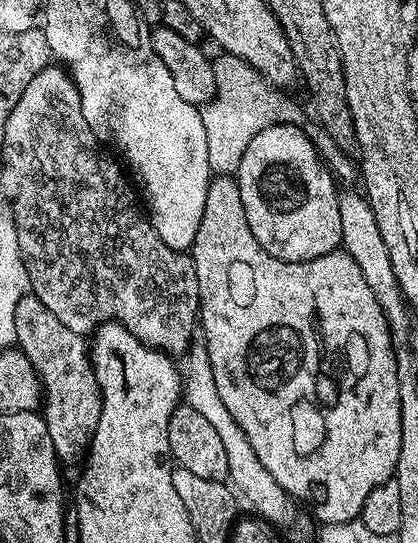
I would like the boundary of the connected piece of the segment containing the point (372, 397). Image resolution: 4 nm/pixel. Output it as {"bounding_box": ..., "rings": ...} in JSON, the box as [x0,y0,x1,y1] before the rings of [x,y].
{"bounding_box":[190,176,402,524],"rings":[[[216,176],[209,182],[206,208],[202,208],[202,222],[198,224],[198,236],[194,236],[190,253],[198,276],[198,322],[205,329],[206,352],[209,353],[218,396],[222,398],[226,411],[245,433],[246,440],[253,446],[262,467],[270,472],[270,476],[290,498],[300,504],[305,502],[312,509],[317,523],[342,524],[359,519],[362,504],[366,496],[370,496],[372,489],[383,482],[393,481],[398,464],[398,448],[402,448],[402,412],[398,396],[396,351],[392,349],[392,334],[388,330],[386,316],[378,300],[374,300],[374,292],[370,292],[370,287],[362,276],[362,268],[358,268],[358,264],[354,264],[349,254],[345,254],[340,248],[309,262],[283,262],[267,254],[262,244],[254,240],[254,232],[250,232],[250,224],[242,208],[242,196],[238,192],[235,177],[232,176]]]}

